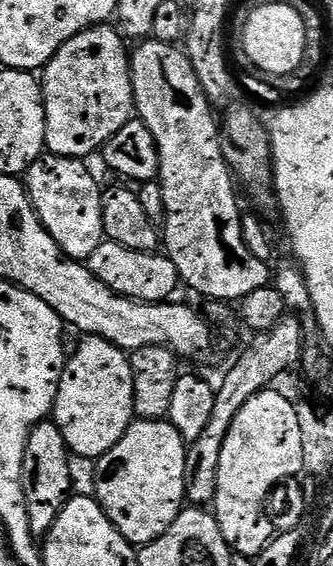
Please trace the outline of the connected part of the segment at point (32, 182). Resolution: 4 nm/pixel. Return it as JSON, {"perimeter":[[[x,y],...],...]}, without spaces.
{"perimeter":[[[45,153],[31,164],[23,179],[29,199],[47,233],[51,233],[67,257],[78,261],[88,261],[91,253],[95,253],[95,249],[106,242],[101,208],[103,188],[98,176],[93,176],[85,165],[79,159]]]}

